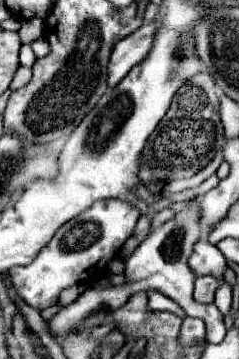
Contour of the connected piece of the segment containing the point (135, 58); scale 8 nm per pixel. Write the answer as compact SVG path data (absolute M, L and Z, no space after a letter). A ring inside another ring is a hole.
M156 21L154 23L148 23L148 25L142 25L136 33L132 33L130 37L124 37L120 39L112 53L110 53L110 59L108 59L108 87L112 89L116 83L120 83L126 73L138 65L150 51L152 47L152 39L154 39L154 33L156 33Z

